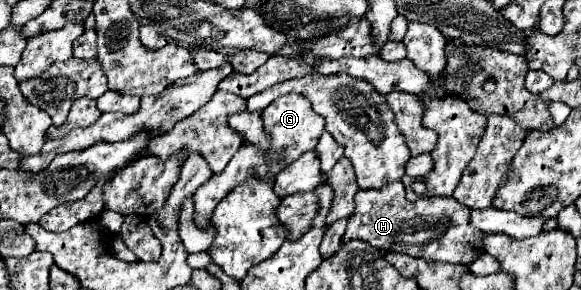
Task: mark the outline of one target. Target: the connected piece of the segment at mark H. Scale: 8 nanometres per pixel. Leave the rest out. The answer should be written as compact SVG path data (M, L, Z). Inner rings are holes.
M400 181L388 183L384 189L360 189L354 197L356 209L348 219L344 243L360 239L376 249L396 251L428 261L444 261L454 265L470 265L484 253L482 233L468 221L468 207L460 205L454 197L430 197L408 201Z

